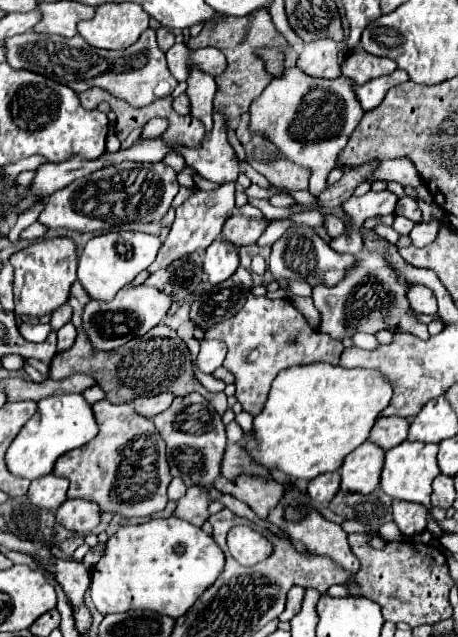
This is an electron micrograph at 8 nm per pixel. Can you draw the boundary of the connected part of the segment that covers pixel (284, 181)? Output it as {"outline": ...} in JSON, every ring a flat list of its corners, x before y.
{"outline":[[242,114,238,130,238,140,246,148,248,164,260,172,272,186,290,188,290,190,308,190,310,170,290,162,280,150,262,134,250,130,250,114]]}

